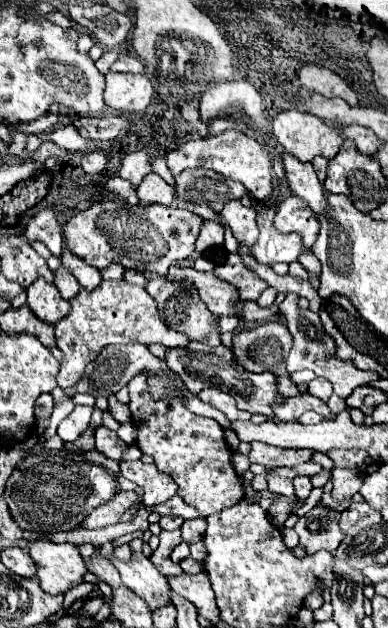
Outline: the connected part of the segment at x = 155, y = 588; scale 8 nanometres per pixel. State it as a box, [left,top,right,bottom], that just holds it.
[110,539,170,611]

